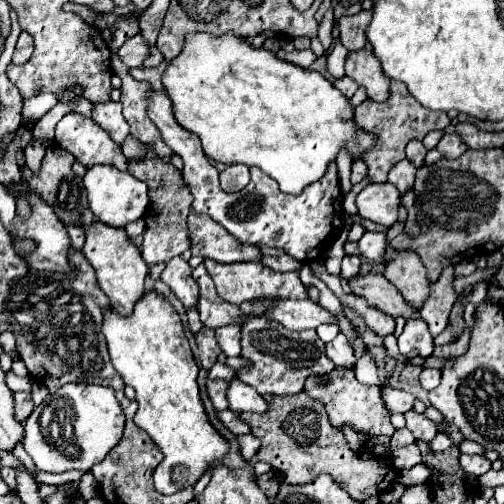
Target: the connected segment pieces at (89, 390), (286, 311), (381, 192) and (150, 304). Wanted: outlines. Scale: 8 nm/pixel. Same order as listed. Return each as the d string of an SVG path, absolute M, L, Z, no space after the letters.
M67 383L49 395L25 421L23 445L39 471L63 473L69 469L89 471L121 439L125 425L123 409L115 391L107 385Z
M277 299L265 309L267 319L281 323L291 331L317 329L321 323L337 323L335 317L313 301L293 301Z
M371 183L357 195L357 209L363 219L391 227L397 221L399 191L391 183Z
M145 293L131 317L107 311L103 335L107 339L113 367L125 385L131 385L137 393L135 399L139 409L133 419L135 425L145 429L163 453L163 461L157 465L153 475L155 489L159 493L173 495L195 485L211 467L227 457L229 441L211 425L205 413L197 387L199 367L193 361L177 311L159 293Z

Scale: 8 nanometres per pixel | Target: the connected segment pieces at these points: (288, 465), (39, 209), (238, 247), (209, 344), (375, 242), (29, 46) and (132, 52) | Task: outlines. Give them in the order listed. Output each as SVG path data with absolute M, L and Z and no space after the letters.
M305 391L275 397L269 403L269 413L241 413L239 417L249 423L251 433L263 441L257 459L269 463L289 485L305 485L315 481L317 475L329 473L353 499L365 501L369 497L381 497L399 475L391 459L379 457L367 447L353 451L343 433L329 423L323 405L307 397Z
M33 193L33 217L29 221L13 219L13 233L17 237L29 237L37 243L37 249L25 259L37 271L71 273L69 247L71 239L65 225L55 217L53 209L45 205Z
M191 211L187 221L189 221L189 239L193 255L199 255L203 259L209 257L215 259L217 263L239 263L239 261L261 263L263 253L257 245L239 243L211 217L197 215Z
M203 327L195 339L197 339L199 355L201 355L201 365L205 369L211 369L215 365L215 361L217 361L217 355L221 353L221 349L219 349L219 345L215 341L215 331L209 329L209 327Z
M365 231L363 237L357 241L357 247L359 247L359 253L361 253L363 259L379 261L383 257L383 253L385 253L385 247L387 247L385 233Z
M21 33L19 35L19 41L17 41L17 47L15 47L13 63L15 65L27 63L31 59L31 53L33 53L33 39L29 37L29 33Z
M137 33L129 41L123 43L123 47L117 51L117 55L121 57L121 61L127 67L141 67L143 61L149 57L149 51L151 51L151 45L147 43L147 39L141 33Z

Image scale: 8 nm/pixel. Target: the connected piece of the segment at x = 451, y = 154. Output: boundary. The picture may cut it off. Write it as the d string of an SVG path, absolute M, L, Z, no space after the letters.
M451 133L451 135L443 135L435 149L437 149L445 159L457 159L461 153L467 151L467 145L461 141L461 137L459 137L457 133Z

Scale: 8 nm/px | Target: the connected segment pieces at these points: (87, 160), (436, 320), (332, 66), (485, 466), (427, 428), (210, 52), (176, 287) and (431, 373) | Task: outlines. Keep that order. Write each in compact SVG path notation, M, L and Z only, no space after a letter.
M67 113L55 127L55 145L73 153L85 167L109 163L119 171L129 171L121 147L93 119L81 113Z
M445 267L439 279L431 283L429 297L421 305L419 315L429 325L431 335L439 335L447 327L451 307L457 299L455 291L451 289L451 281L453 281L453 267Z
M337 39L335 41L335 45L333 45L333 51L329 53L329 57L327 57L327 69L329 69L329 73L333 75L333 77L343 77L345 75L345 69L343 69L343 63L345 63L345 59L347 59L347 55L349 55L349 51L343 47L343 43L341 43L341 39Z
M459 455L459 465L467 475L479 477L491 469L491 461L487 461L483 455Z
M409 411L404 414L407 419L407 429L413 433L413 437L419 437L419 439L433 439L437 435L437 427L433 421L425 419L423 415L415 413L415 411Z
M193 35L185 43L181 57L175 57L163 75L163 85L173 101L173 113L181 127L199 135L203 151L213 161L259 167L279 183L283 193L299 195L307 185L323 177L329 163L345 147L351 159L363 159L373 149L377 137L355 125L353 105L321 73L277 59L271 51L253 49L239 37Z
M175 257L169 261L165 271L161 273L161 279L169 289L175 293L175 297L185 305L185 309L197 309L199 301L199 285L191 277L191 267L181 257Z
M423 369L421 375L419 375L419 383L421 383L423 389L427 389L427 391L435 389L435 387L439 385L439 381L441 381L441 371L439 371L439 369Z

